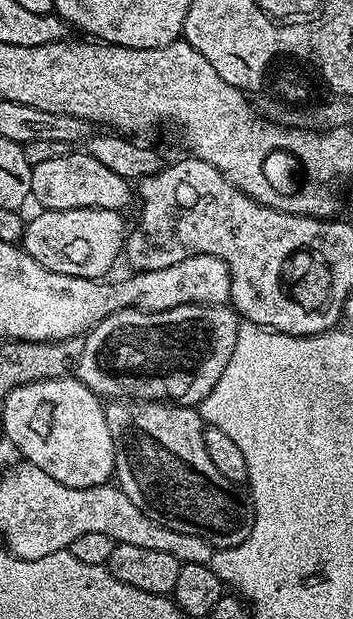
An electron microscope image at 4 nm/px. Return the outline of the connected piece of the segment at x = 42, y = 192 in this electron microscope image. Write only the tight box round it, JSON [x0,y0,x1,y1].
[31,151,130,211]

